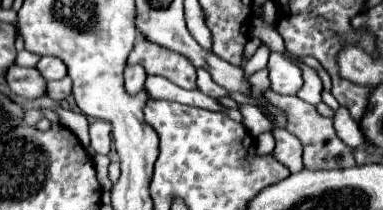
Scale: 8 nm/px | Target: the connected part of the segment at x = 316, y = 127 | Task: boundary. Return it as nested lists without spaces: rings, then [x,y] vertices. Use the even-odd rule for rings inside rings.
[[[273,90],[265,92],[267,100],[271,100],[271,104],[279,106],[281,110],[287,112],[287,130],[291,134],[295,134],[301,144],[303,144],[303,164],[309,170],[319,170],[319,166],[323,170],[331,170],[331,168],[353,168],[357,166],[355,158],[353,158],[353,148],[349,148],[337,134],[333,128],[333,118],[325,118],[321,116],[313,104],[307,104],[303,100],[299,100],[297,96],[283,96],[283,94],[275,94]]]

